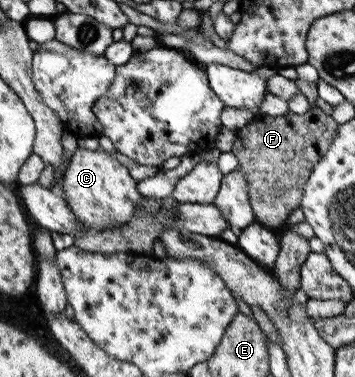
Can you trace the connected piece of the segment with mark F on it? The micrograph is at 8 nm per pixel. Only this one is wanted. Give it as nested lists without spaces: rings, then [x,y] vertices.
[[[313,104],[302,115],[290,110],[278,117],[258,113],[252,122],[236,130],[231,152],[247,177],[249,204],[258,223],[278,230],[288,222],[290,214],[300,207],[308,176],[328,151],[338,126],[330,114]]]

